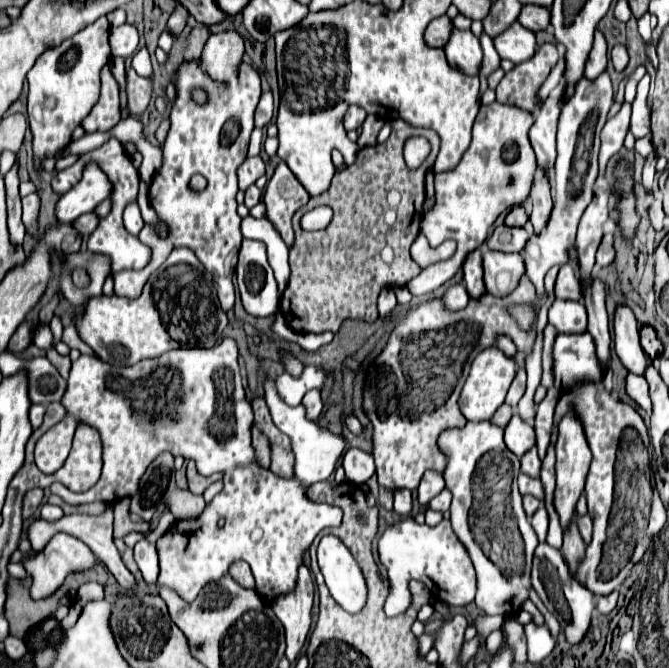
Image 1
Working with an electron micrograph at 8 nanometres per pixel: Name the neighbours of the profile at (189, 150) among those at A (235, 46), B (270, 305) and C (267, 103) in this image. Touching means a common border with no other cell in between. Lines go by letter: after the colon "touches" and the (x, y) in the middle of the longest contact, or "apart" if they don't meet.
A: touches (219, 80)
B: touches (237, 255)
C: touches (255, 108)

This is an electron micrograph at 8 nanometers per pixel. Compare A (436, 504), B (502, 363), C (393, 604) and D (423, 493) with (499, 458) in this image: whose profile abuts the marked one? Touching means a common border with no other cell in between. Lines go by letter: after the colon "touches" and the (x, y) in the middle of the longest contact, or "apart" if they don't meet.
A: touches (451, 497)
B: touches (478, 421)
C: touches (468, 556)
D: touches (444, 479)

